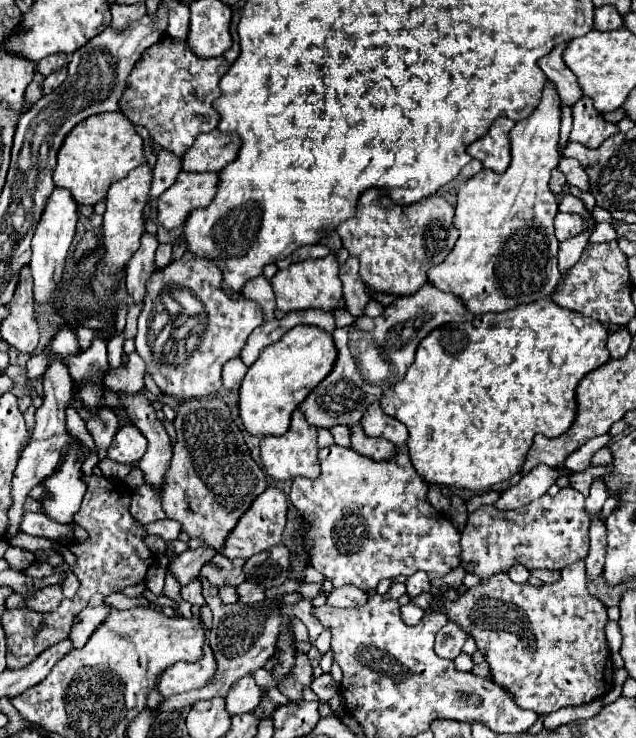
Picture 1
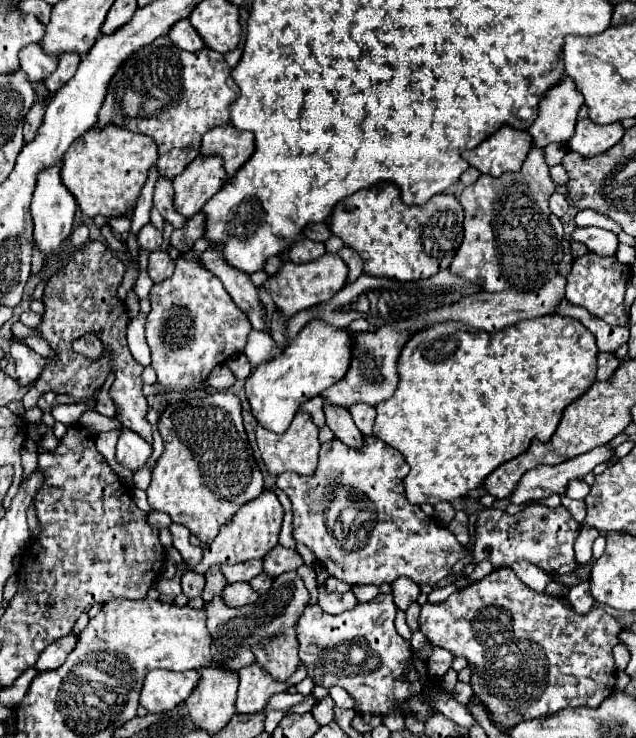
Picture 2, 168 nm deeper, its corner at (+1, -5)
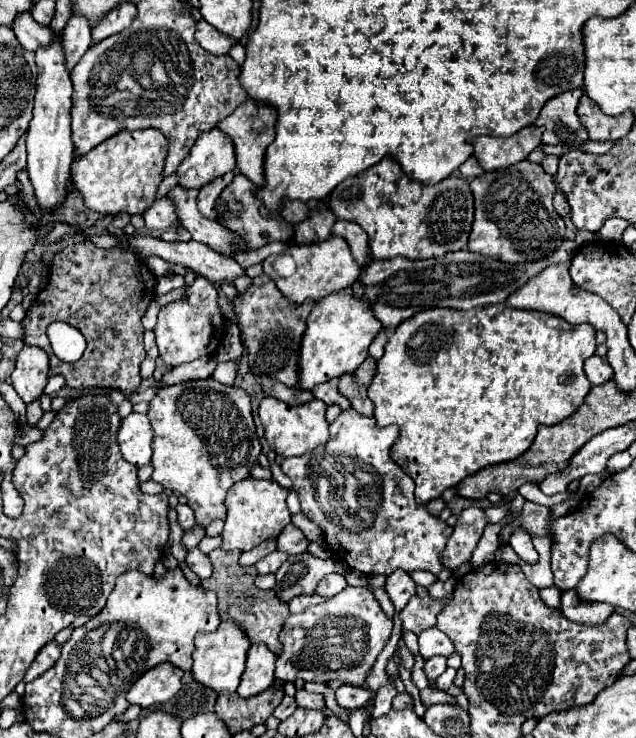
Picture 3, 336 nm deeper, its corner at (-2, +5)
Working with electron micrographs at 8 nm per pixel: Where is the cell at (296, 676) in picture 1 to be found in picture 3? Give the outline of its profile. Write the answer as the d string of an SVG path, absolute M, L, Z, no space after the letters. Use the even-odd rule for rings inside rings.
M214 549L210 553L214 573L202 581L204 589L210 589L218 595L218 613L224 621L236 621L246 635L250 637L252 643L266 643L272 653L280 653L282 645L278 641L278 633L282 631L284 619L288 617L288 605L276 597L276 593L262 591L254 585L254 579L258 577L256 567L242 567L240 565L240 549L236 551L224 551L224 549Z

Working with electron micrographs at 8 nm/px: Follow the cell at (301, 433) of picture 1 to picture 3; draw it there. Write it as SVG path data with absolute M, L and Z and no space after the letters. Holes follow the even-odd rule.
M264 397L258 409L258 417L264 425L270 447L284 457L294 457L294 455L312 451L318 445L324 445L330 439L328 421L324 417L326 407L328 405L324 405L324 401L318 401L318 399L312 399L304 405L288 405L276 397Z

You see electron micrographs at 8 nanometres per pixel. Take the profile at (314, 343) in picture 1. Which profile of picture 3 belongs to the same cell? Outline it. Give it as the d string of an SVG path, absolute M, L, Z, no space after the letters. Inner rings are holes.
M350 287L320 299L308 317L308 329L302 339L300 387L312 389L314 385L340 377L342 373L354 373L368 357L368 347L380 329L384 327L376 321L372 305L368 305L364 297L354 297Z

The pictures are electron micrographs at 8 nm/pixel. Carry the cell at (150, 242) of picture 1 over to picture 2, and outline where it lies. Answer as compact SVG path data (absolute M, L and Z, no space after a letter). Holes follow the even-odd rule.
M151 223L145 225L145 227L139 231L139 235L137 235L137 247L139 247L139 249L153 251L153 249L159 249L161 243L163 243L161 231L157 231Z

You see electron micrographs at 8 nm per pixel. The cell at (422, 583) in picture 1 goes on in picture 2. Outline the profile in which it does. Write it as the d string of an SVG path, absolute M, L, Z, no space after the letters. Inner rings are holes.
M401 577L401 579L393 581L393 597L395 597L395 605L397 605L397 609L401 609L401 611L405 611L405 609L409 607L409 603L417 601L419 593L421 593L421 589L419 589L417 583L413 583L413 579Z

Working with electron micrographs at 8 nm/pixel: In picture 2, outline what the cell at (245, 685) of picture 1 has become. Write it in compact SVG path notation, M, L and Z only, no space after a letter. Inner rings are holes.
M257 663L241 669L237 691L237 713L251 715L265 709L269 697L279 691L287 691L285 683L271 679Z

